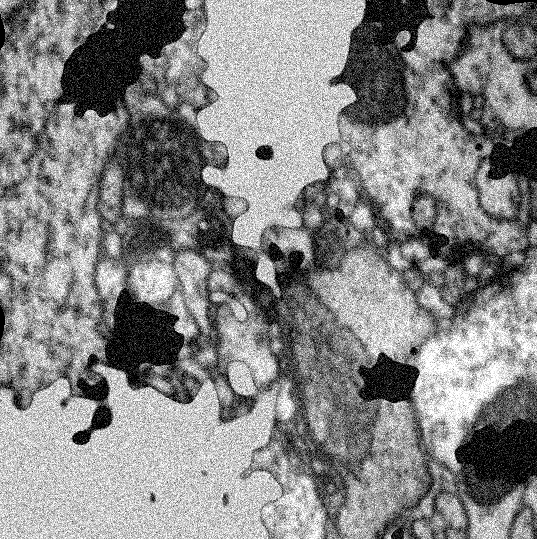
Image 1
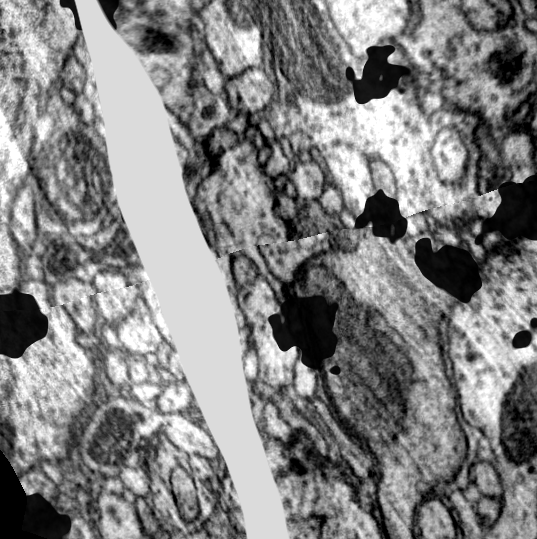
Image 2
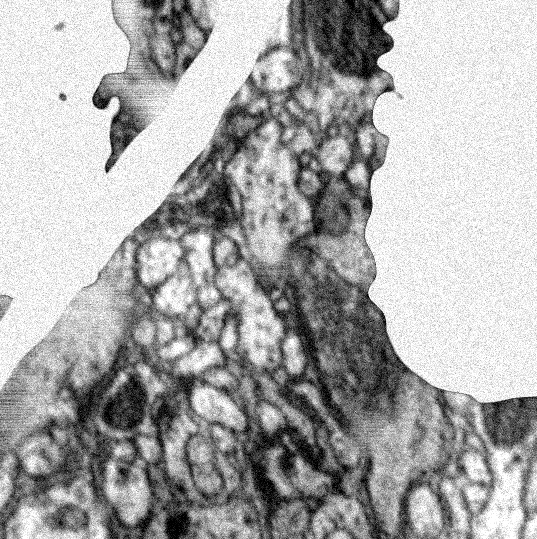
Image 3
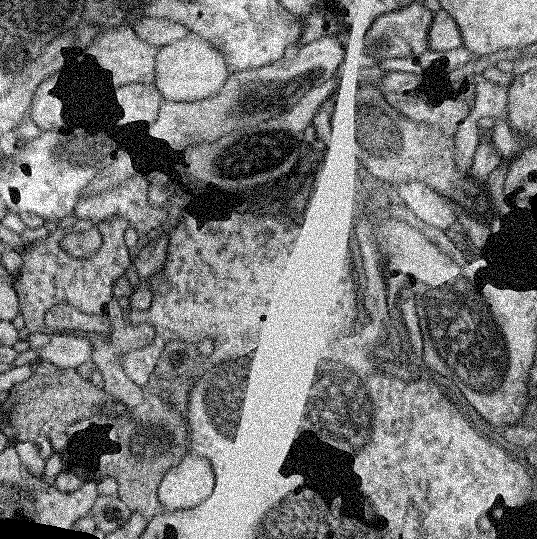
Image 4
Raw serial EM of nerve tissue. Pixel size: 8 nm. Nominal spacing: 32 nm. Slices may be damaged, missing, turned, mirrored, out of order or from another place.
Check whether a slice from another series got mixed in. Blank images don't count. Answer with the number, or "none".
4

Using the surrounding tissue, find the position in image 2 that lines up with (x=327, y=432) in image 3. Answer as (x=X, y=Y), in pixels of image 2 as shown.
(x=338, y=445)

